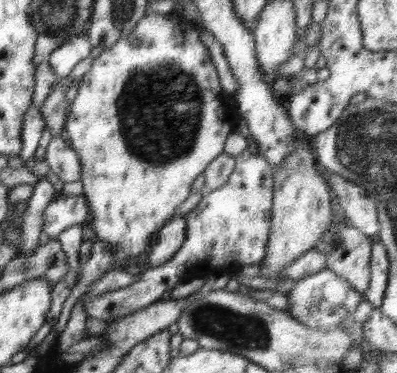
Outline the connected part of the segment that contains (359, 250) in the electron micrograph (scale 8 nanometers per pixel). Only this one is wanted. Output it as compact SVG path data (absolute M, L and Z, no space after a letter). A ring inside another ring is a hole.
M337 207L331 211L330 219L332 219L332 230L324 234L324 242L318 240L318 244L314 249L318 249L320 253L328 255L328 262L324 266L324 271L330 271L341 276L347 283L354 287L356 292L364 297L368 290L368 282L370 282L370 261L372 252L372 243L375 238L362 234L358 228L350 224L350 220L343 215ZM329 236L329 240L327 240Z

